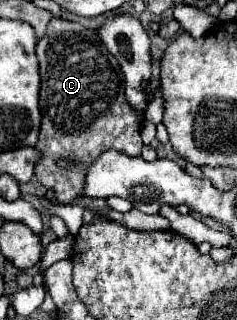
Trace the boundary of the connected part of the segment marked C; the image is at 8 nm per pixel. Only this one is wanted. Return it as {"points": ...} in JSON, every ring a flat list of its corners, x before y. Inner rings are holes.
{"points":[[51,18,45,36,37,42,37,58,41,66,41,132,37,142,37,152,41,158,35,166,35,178,55,190,57,202,67,204,75,202,77,198,83,198,83,184,85,174,91,162,95,162,103,152,117,150,125,152,129,156,141,156,141,128,143,128,143,116,129,106,125,98,125,86,123,86,123,74,117,58,107,52,103,42,97,38,95,30,83,28,77,22,69,22,65,18],[57,160,67,160,69,164,61,168]]}

